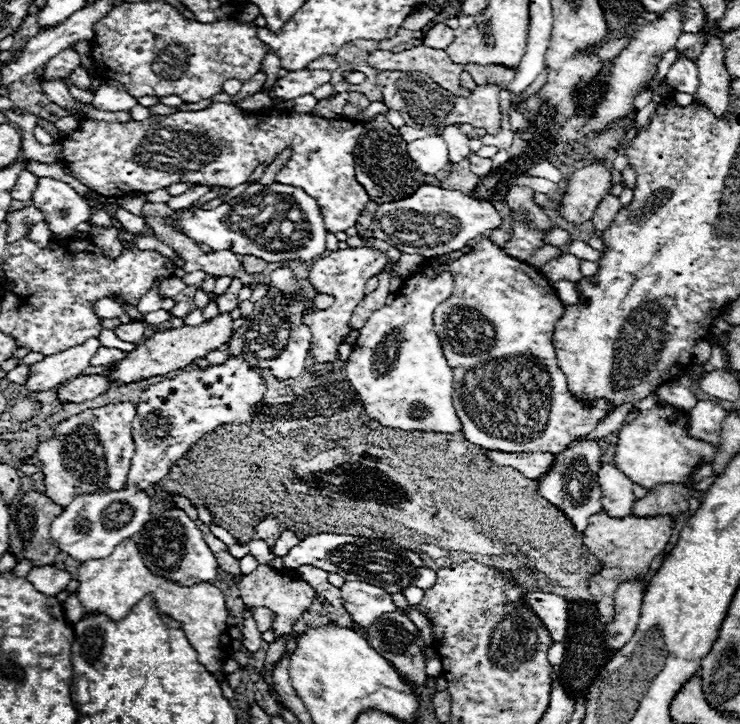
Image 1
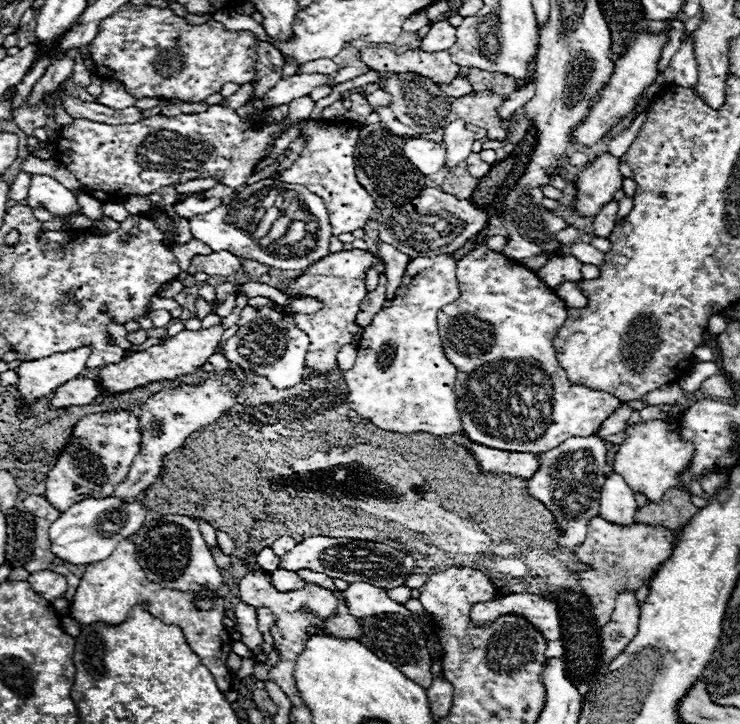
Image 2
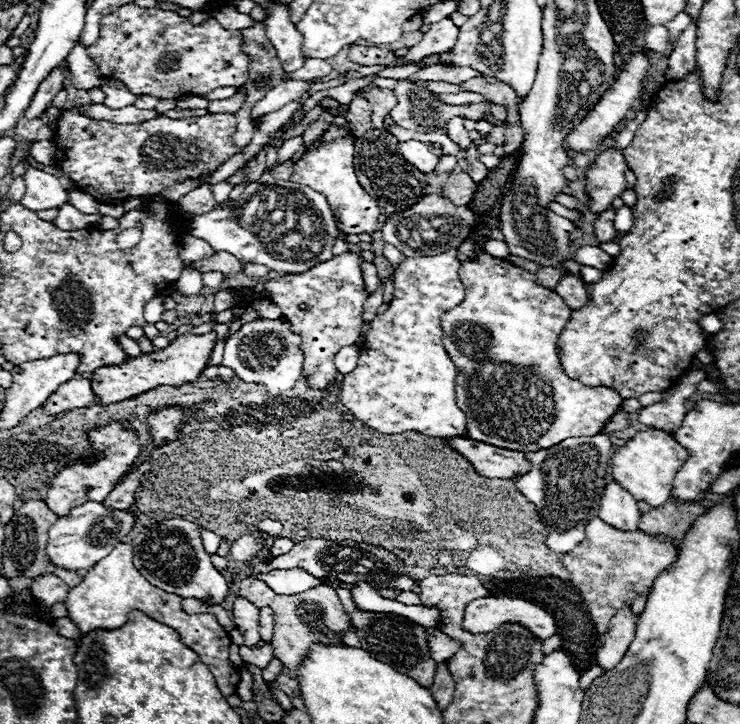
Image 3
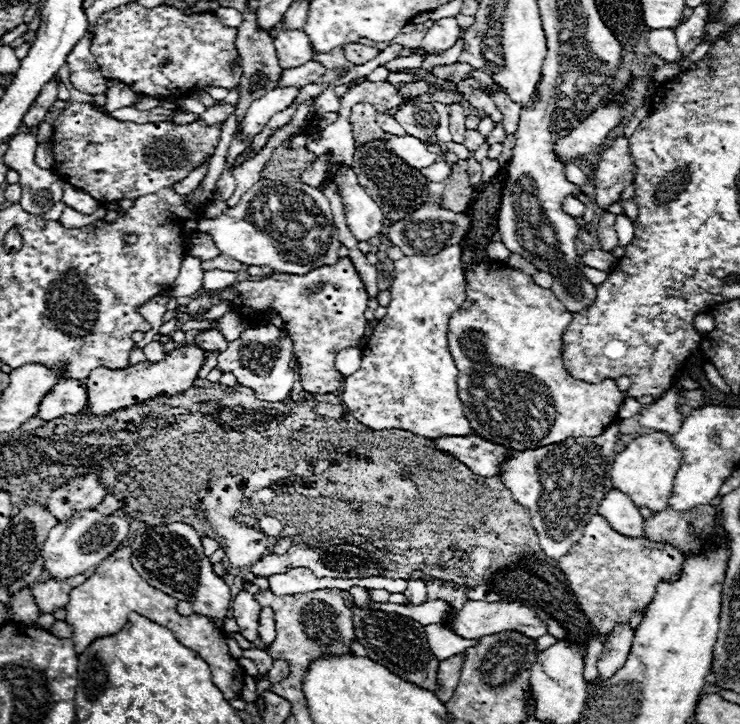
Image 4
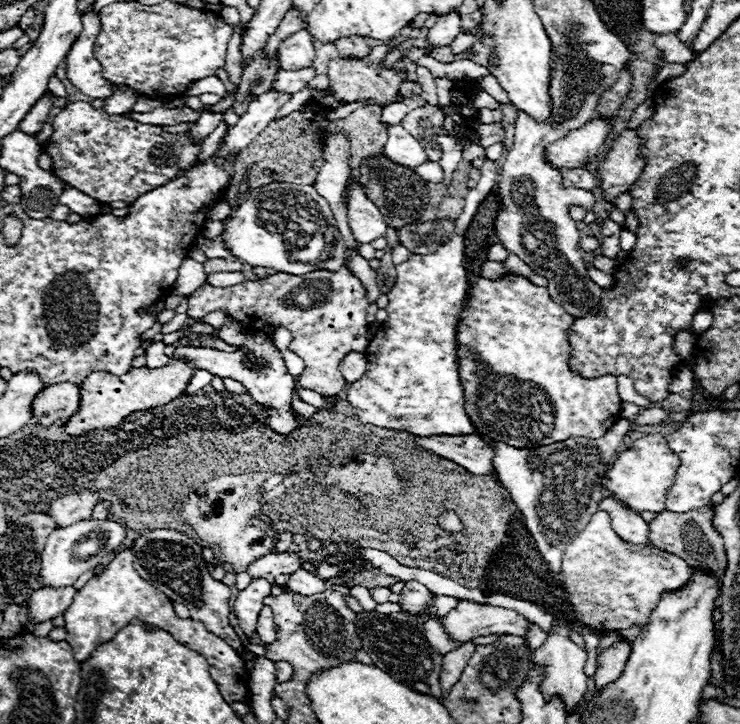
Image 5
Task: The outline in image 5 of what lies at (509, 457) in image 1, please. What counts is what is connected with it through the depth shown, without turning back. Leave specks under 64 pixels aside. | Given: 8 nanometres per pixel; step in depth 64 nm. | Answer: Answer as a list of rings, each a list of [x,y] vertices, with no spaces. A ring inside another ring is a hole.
[[[414,436],[414,442],[472,474],[490,474],[494,450],[480,436]]]

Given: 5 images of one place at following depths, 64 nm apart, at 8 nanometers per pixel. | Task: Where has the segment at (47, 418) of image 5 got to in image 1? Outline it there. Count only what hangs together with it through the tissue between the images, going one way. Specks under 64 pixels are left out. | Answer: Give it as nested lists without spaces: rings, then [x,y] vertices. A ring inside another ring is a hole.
[[[102,374],[78,376],[78,378],[72,378],[64,384],[60,384],[58,400],[62,404],[66,404],[66,402],[80,404],[80,402],[86,402],[86,400],[92,400],[92,398],[104,394],[104,390],[108,390],[108,388],[110,388],[110,382]]]

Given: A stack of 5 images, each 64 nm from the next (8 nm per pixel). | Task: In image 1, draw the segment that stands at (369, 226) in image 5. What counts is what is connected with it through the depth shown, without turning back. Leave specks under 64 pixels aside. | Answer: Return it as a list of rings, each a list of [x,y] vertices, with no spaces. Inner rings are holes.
[[[214,102],[206,110],[198,112],[176,112],[168,116],[150,116],[144,122],[126,122],[126,124],[108,124],[96,120],[80,120],[78,128],[62,138],[62,160],[64,166],[90,190],[100,196],[122,198],[132,192],[148,194],[158,188],[166,188],[176,182],[208,184],[208,186],[226,186],[236,188],[244,184],[252,170],[262,162],[272,162],[278,152],[286,146],[294,148],[290,162],[276,174],[276,182],[290,186],[300,186],[308,190],[324,210],[324,224],[328,232],[346,232],[356,226],[360,212],[370,202],[366,190],[356,182],[354,176],[354,146],[360,138],[364,126],[352,120],[328,120],[314,114],[248,114],[234,104]]]

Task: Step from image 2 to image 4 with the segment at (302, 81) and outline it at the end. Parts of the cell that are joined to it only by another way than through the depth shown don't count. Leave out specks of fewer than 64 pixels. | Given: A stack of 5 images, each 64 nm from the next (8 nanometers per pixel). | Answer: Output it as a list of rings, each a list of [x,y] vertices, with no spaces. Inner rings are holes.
[[[274,88],[268,94],[264,94],[262,98],[254,100],[252,106],[248,108],[246,116],[240,122],[242,140],[252,140],[256,134],[260,134],[262,128],[268,124],[268,120],[276,112],[288,108],[298,94],[300,94],[298,88]]]

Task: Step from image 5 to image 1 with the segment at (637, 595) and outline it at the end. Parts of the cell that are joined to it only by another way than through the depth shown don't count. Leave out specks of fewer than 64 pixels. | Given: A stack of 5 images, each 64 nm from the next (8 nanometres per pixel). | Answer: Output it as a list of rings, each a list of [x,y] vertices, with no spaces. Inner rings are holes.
[[[598,512],[590,518],[590,524],[584,532],[584,546],[592,556],[602,562],[602,570],[588,580],[588,590],[594,598],[596,610],[598,610],[598,620],[602,624],[612,622],[614,616],[614,590],[628,580],[642,578],[650,570],[650,564],[656,556],[660,556],[668,542],[670,542],[670,532],[672,532],[672,520],[670,516],[656,516],[656,518],[610,518],[604,512]]]

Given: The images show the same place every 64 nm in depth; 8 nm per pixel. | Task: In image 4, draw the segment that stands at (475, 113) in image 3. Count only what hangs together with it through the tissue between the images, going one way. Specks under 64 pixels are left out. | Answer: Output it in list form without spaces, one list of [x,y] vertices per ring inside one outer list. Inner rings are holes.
[[[404,104],[402,110],[396,114],[398,124],[412,136],[424,140],[428,136],[434,136],[434,130],[438,126],[438,112],[432,104]]]

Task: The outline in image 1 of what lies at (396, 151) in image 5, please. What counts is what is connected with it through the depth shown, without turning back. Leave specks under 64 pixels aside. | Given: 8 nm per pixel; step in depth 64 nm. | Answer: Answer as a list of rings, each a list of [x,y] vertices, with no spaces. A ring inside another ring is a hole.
[[[426,136],[406,146],[408,156],[424,174],[436,174],[448,164],[448,146],[442,136]]]

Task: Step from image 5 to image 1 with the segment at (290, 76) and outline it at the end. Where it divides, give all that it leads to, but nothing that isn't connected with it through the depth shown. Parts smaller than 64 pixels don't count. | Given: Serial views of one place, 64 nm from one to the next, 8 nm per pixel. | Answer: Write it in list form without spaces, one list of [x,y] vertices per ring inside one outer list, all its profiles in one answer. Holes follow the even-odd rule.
[[[324,56],[324,58],[316,58],[306,68],[308,70],[330,70],[330,72],[334,72],[338,68],[338,62],[334,56]]]

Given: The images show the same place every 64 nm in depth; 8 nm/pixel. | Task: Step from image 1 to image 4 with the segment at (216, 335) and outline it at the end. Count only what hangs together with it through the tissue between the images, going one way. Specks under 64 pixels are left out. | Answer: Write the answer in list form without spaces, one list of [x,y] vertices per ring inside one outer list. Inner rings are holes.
[[[182,346],[180,350],[172,350],[166,354],[166,358],[160,364],[150,364],[148,360],[136,366],[128,366],[128,370],[104,370],[96,368],[92,374],[86,378],[86,394],[88,394],[88,406],[86,410],[94,416],[110,416],[116,410],[124,410],[136,404],[144,404],[156,396],[172,396],[178,392],[188,390],[194,380],[198,370],[204,364],[204,350],[198,346]]]

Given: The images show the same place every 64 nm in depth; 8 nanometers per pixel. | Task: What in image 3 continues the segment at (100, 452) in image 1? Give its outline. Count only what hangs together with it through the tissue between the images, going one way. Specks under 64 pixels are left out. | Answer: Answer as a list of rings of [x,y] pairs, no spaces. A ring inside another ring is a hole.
[[[110,424],[106,428],[98,428],[92,430],[88,434],[90,442],[94,448],[106,450],[102,460],[96,460],[94,464],[82,464],[82,466],[68,466],[64,470],[60,470],[50,486],[46,504],[48,508],[56,514],[56,516],[66,516],[72,508],[86,504],[88,500],[92,502],[104,502],[104,498],[112,492],[114,482],[124,474],[126,466],[132,464],[138,458],[138,440],[132,434],[130,428],[124,428],[124,424]]]

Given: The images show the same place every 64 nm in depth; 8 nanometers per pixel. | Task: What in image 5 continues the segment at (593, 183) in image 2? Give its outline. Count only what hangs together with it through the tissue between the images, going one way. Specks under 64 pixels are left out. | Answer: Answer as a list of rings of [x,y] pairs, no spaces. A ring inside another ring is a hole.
[[[624,130],[612,144],[606,154],[604,164],[598,174],[602,180],[602,192],[608,200],[614,200],[622,192],[626,192],[642,174],[646,166],[646,158],[640,152],[642,140],[636,130]]]

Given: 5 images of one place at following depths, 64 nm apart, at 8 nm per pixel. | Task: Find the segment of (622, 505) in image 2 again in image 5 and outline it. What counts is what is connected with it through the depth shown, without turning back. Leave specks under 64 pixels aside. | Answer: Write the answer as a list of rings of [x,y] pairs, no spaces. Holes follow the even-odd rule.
[[[606,498],[598,504],[598,510],[604,510],[610,514],[612,518],[612,528],[614,532],[624,540],[624,542],[632,542],[634,546],[646,546],[650,540],[650,530],[648,530],[648,522],[644,522],[640,516],[624,510],[616,500]]]

